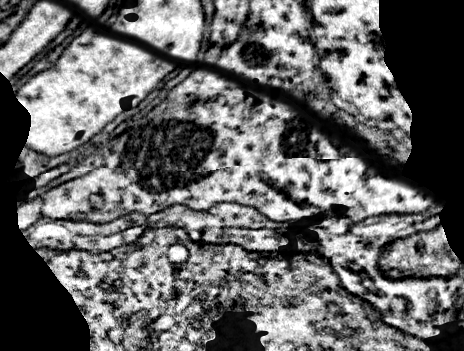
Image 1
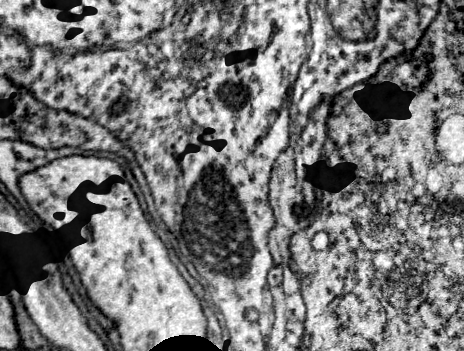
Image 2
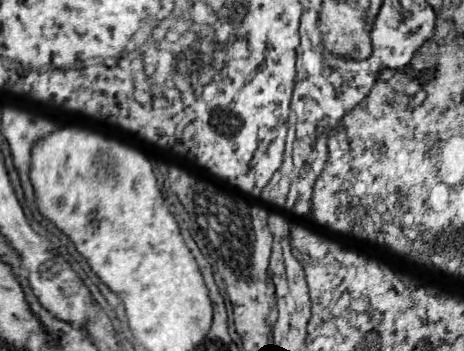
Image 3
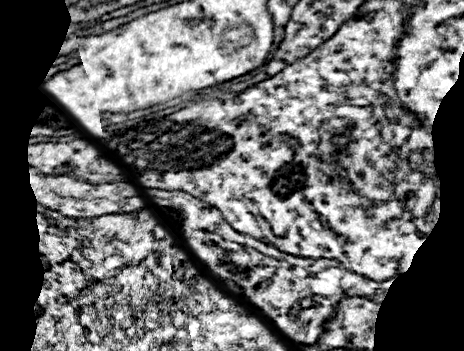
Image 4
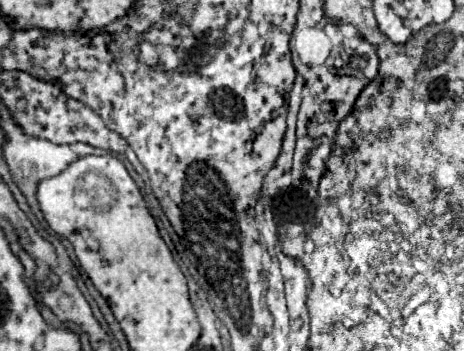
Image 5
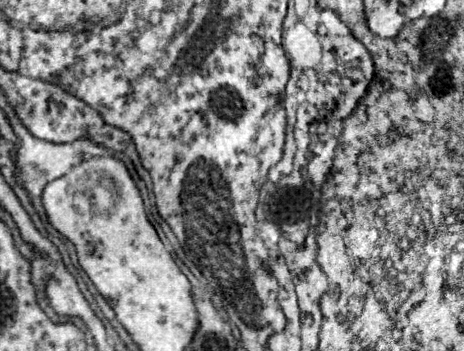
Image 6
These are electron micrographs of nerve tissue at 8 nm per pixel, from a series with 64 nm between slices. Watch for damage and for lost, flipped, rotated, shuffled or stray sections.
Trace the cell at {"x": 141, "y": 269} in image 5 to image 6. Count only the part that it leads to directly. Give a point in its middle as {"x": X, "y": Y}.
{"x": 98, "y": 209}

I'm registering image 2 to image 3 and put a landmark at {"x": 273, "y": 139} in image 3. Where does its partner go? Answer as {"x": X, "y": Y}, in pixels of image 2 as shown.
{"x": 277, "y": 114}

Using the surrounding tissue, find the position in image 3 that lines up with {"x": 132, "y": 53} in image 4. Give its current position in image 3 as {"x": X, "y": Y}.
{"x": 138, "y": 269}

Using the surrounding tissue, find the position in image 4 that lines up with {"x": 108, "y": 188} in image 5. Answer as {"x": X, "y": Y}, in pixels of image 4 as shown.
{"x": 236, "y": 52}

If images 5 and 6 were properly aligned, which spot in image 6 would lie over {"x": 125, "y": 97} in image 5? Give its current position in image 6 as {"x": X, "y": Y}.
{"x": 127, "y": 96}

